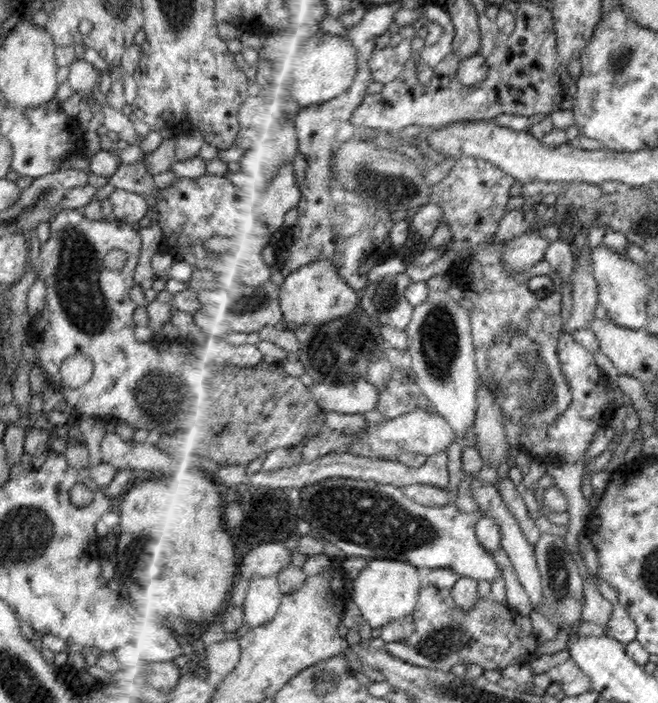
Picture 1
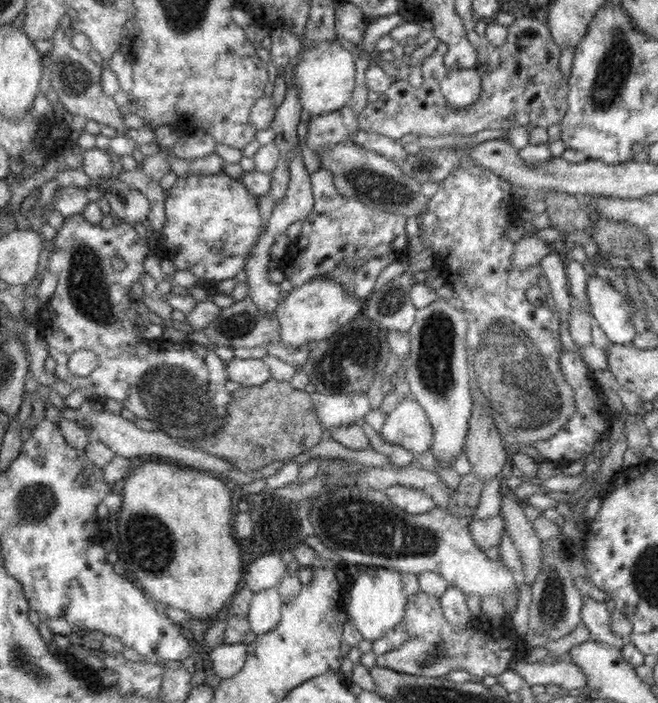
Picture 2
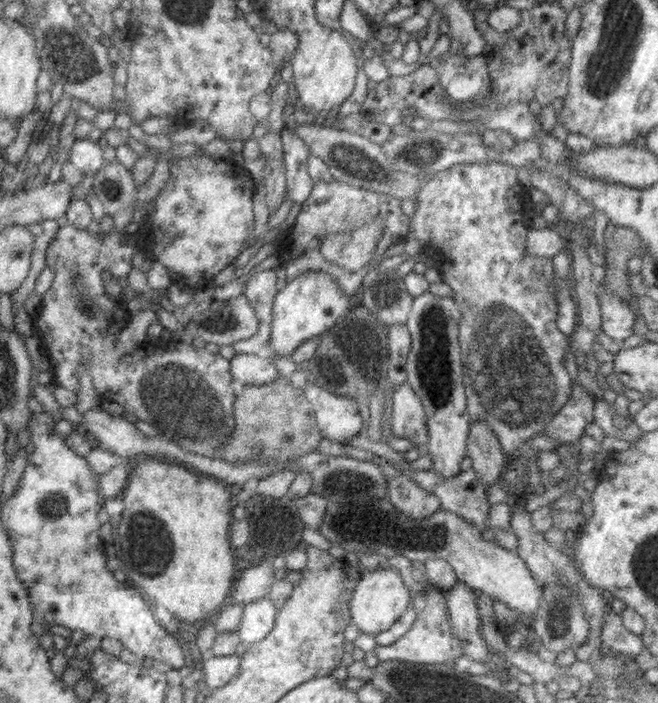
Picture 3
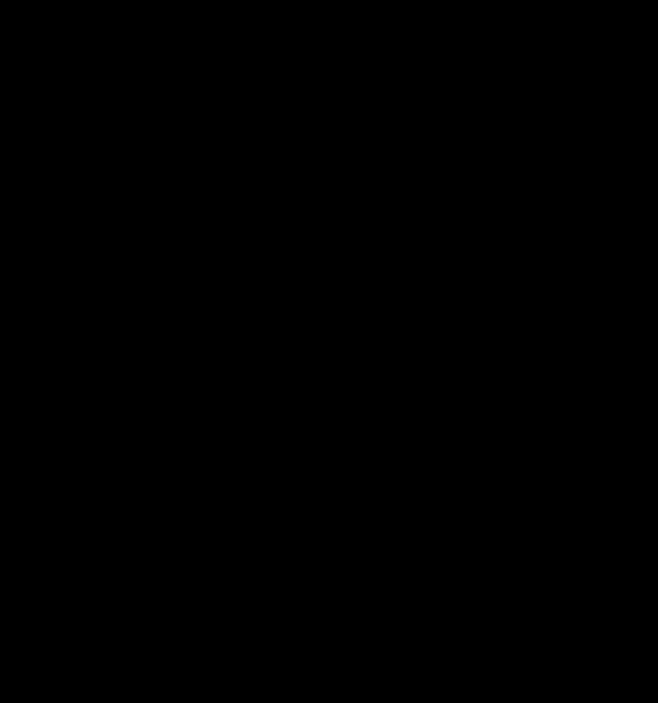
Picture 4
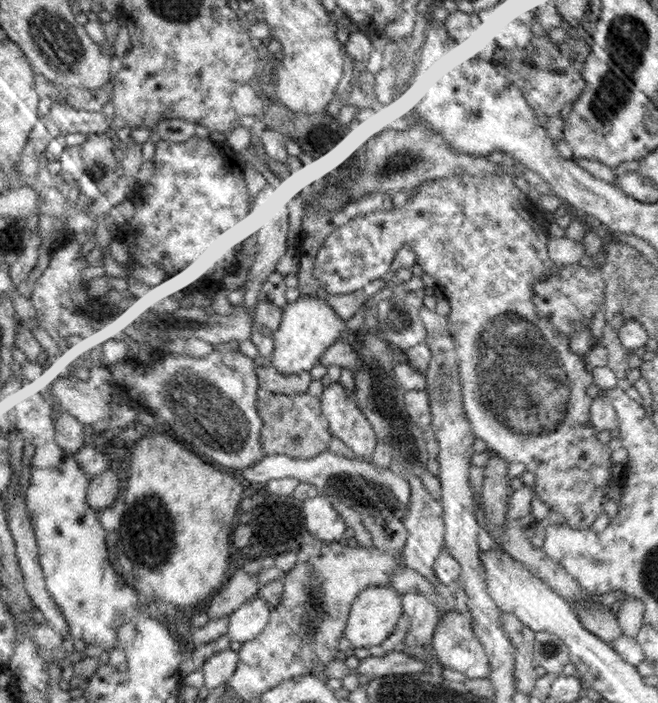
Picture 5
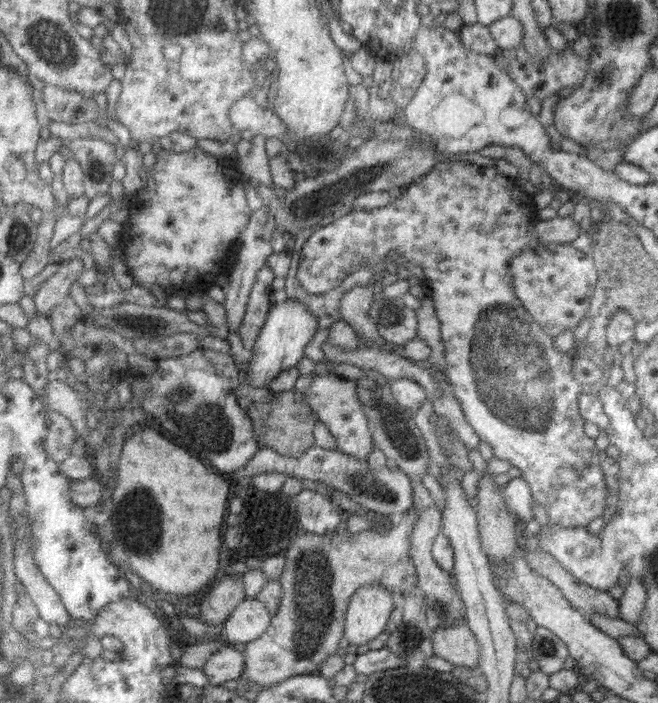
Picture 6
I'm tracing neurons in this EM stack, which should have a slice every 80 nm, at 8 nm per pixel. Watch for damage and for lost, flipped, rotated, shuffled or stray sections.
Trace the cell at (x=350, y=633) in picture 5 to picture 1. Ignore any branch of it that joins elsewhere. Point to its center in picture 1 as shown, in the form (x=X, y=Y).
(x=388, y=589)

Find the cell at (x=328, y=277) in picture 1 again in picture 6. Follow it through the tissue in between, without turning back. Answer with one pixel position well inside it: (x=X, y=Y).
(x=280, y=344)

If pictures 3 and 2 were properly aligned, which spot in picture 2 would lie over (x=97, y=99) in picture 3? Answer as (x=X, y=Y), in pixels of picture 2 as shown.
(x=98, y=111)

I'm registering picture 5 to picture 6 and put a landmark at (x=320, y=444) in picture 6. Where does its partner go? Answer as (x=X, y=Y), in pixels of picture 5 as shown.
(x=331, y=451)

